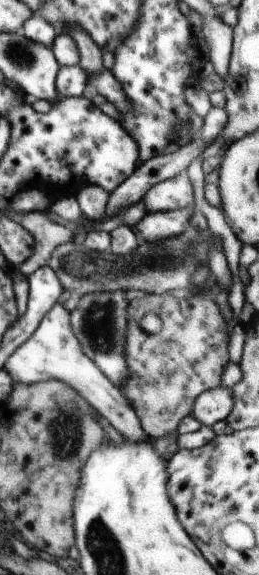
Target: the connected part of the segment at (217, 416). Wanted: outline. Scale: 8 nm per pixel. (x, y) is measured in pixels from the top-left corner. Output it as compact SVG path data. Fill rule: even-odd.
M218 386L201 393L194 402L191 415L203 426L224 421L233 408L232 390Z

